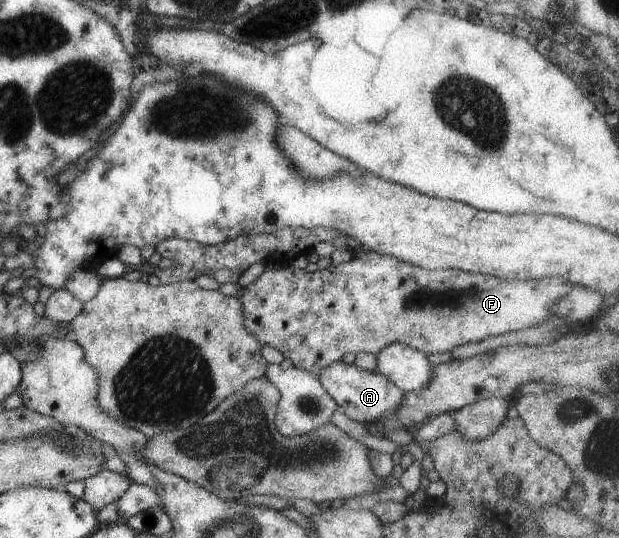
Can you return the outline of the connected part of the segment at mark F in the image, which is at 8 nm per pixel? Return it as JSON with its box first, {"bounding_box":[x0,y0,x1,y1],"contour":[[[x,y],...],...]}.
{"bounding_box":[235,249,572,376],"contour":[[[358,249],[345,263],[330,264],[325,269],[311,273],[294,268],[290,263],[265,264],[259,277],[244,287],[240,286],[235,303],[241,308],[246,331],[252,333],[259,344],[277,349],[284,359],[290,359],[296,369],[316,376],[320,369],[341,361],[346,353],[356,355],[368,352],[376,355],[382,347],[392,342],[408,345],[427,356],[450,352],[453,347],[477,342],[485,337],[540,324],[550,316],[550,305],[568,293],[572,286],[564,281],[564,277],[558,276],[518,281],[454,268],[427,270],[392,255]]]}

